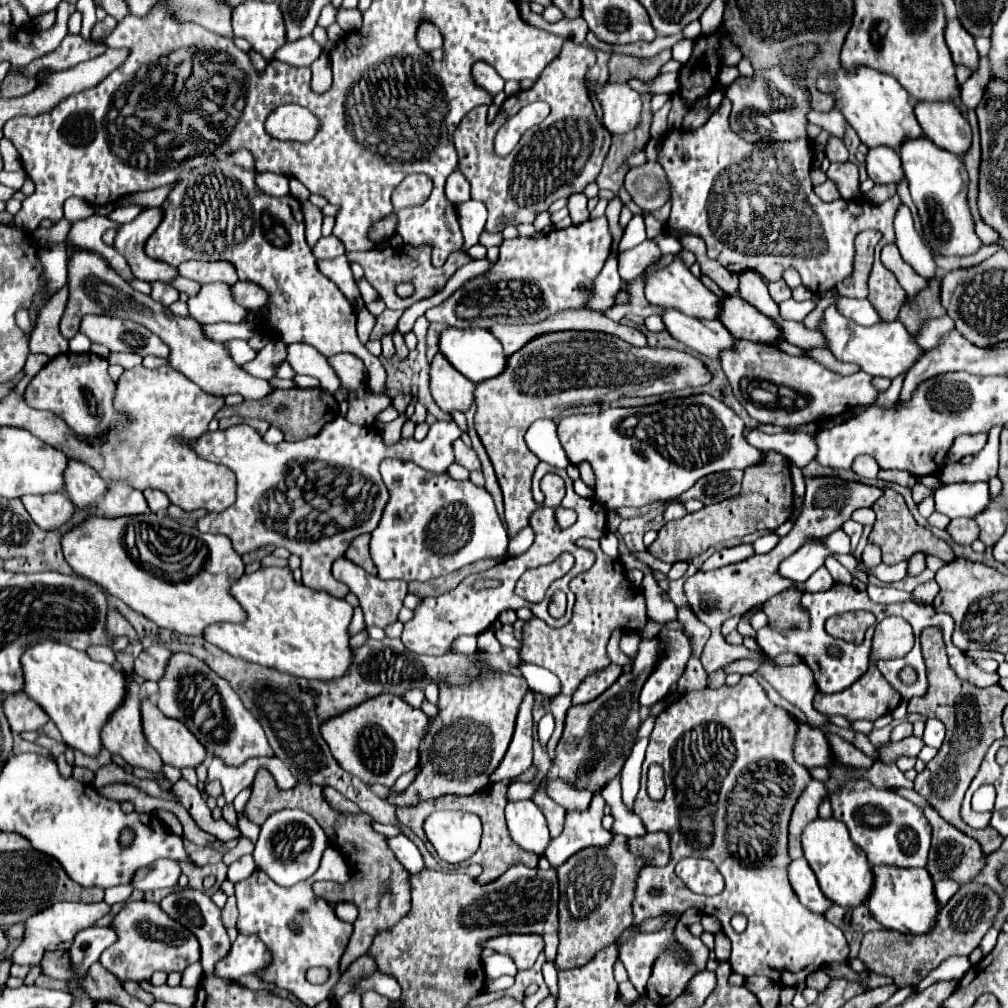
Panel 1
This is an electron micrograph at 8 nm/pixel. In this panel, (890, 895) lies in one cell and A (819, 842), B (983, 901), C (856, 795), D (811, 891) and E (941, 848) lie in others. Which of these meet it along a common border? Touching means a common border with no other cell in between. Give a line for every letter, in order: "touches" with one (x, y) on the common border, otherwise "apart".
A: touches (870, 884)
B: touches (915, 934)
C: touches (899, 866)
D: apart
E: touches (929, 875)

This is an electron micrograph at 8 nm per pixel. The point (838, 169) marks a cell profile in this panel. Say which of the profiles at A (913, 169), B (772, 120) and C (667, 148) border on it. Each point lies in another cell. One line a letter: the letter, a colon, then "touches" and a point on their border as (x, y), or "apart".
A: apart
B: apart
C: touches (851, 199)

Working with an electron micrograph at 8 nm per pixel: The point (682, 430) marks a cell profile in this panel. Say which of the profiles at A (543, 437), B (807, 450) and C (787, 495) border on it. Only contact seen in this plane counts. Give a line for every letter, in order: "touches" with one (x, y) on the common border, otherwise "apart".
A: touches (561, 445)
B: touches (753, 446)
C: touches (755, 463)

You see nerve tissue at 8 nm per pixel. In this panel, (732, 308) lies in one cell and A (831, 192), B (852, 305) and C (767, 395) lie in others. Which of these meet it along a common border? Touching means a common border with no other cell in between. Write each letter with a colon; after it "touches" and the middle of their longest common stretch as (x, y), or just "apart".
A: apart
B: apart
C: touches (752, 340)

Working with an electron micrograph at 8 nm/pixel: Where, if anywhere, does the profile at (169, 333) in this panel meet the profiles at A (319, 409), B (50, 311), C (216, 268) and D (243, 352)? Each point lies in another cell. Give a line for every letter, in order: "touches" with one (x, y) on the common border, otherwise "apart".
A: touches (262, 398)
B: touches (63, 313)
C: apart
D: touches (232, 355)

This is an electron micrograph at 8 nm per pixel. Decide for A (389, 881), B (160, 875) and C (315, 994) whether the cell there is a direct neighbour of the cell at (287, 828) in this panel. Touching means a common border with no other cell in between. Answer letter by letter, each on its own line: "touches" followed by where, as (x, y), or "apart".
A: touches (306, 813)
B: apart
C: touches (296, 882)

